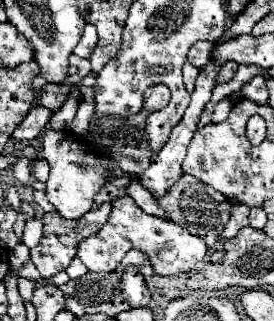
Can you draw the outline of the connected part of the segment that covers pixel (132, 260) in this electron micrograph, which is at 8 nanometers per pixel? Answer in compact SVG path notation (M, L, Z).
M128 251L128 255L122 259L122 263L118 265L118 275L122 275L122 271L126 269L126 267L136 267L142 275L144 275L144 279L148 281L152 275L154 275L154 271L152 271L152 265L148 263L148 259L146 259L146 255L144 253L140 253L140 251Z

